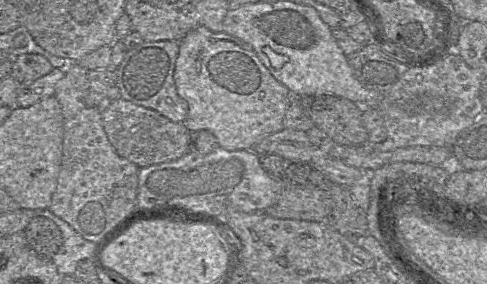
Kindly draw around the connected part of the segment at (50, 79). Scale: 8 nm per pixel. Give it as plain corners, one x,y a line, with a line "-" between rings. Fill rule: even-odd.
53,68
48,74
30,83
20,83
17,89
17,103
29,107
49,96
54,96
56,85
64,77
64,68

